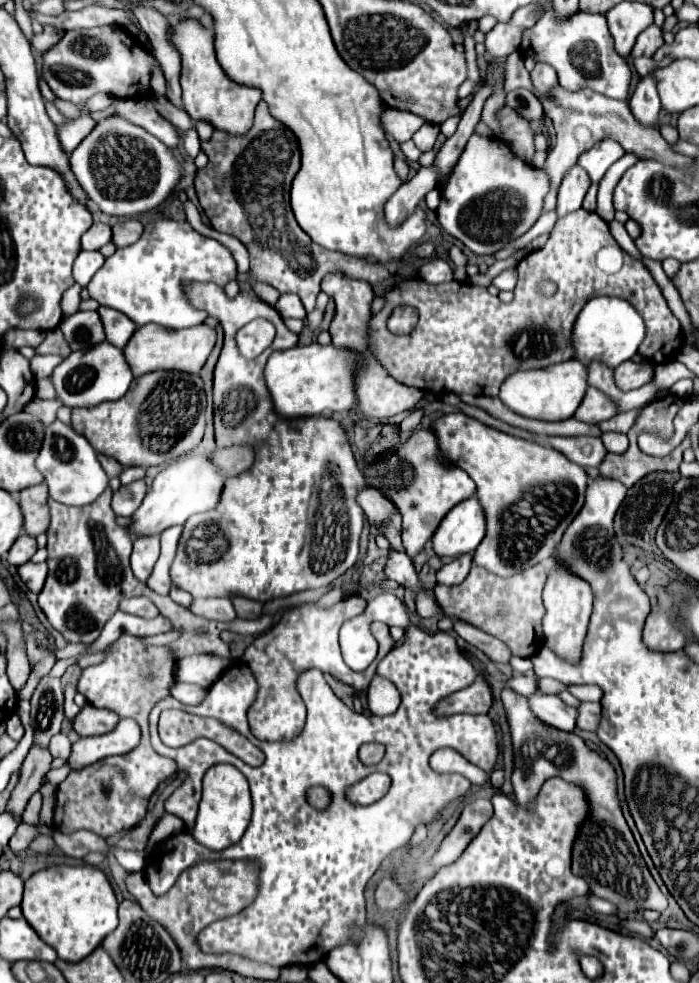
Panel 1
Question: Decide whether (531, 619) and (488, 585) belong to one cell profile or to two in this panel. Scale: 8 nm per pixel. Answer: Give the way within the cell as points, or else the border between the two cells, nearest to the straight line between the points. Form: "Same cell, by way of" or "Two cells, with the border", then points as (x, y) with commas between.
Same cell, by way of (507, 601)

